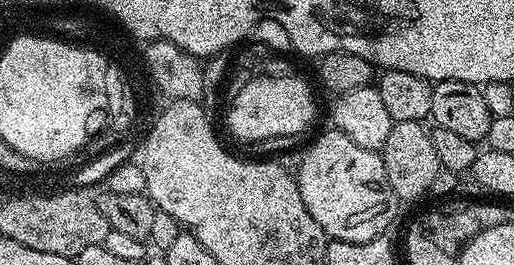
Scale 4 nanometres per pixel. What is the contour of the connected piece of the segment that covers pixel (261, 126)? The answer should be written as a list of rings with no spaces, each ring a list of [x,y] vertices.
[[[296,73],[287,76],[253,76],[237,90],[225,122],[229,130],[241,142],[265,142],[268,138],[293,138],[301,134],[313,122],[317,106],[313,103],[313,90],[297,78]]]

